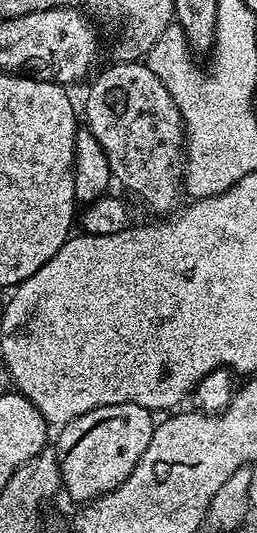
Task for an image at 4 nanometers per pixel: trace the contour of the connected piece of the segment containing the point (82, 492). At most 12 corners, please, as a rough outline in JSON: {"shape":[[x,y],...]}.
{"shape":[[99,407],[63,424],[66,495],[118,489],[146,453],[153,412]]}

